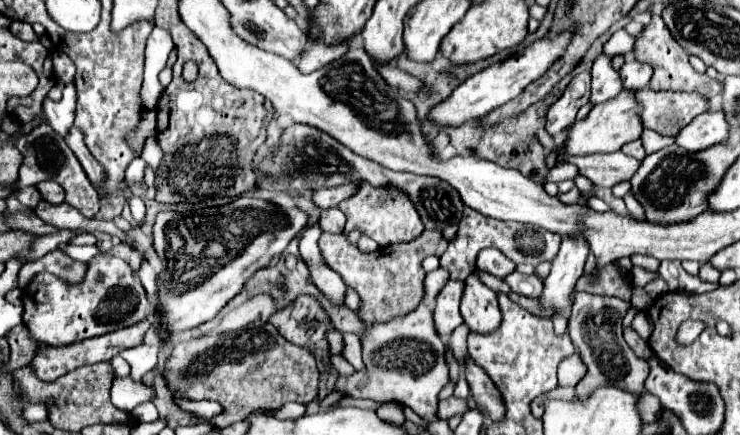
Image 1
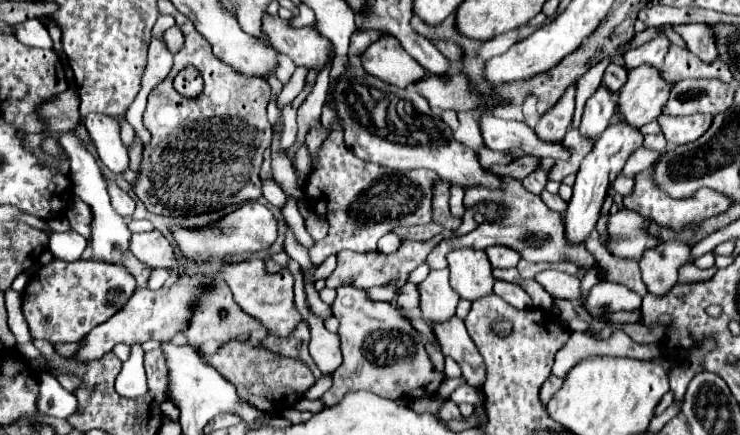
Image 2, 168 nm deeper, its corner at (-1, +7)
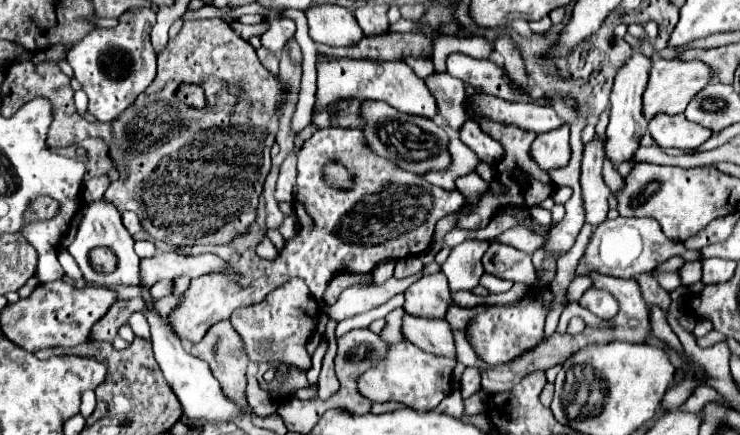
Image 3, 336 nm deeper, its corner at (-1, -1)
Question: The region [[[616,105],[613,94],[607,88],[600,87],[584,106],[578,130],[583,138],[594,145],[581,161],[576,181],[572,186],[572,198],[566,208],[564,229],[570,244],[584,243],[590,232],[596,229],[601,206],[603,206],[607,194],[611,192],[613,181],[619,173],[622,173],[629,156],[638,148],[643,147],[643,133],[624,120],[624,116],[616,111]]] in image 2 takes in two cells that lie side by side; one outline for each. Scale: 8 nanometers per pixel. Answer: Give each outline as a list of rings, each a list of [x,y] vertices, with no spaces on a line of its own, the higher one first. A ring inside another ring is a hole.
[[[598,88],[595,94],[587,100],[579,126],[583,138],[594,143],[603,134],[614,119],[617,102],[607,88]]]
[[[616,112],[612,124],[594,142],[593,149],[581,161],[572,186],[572,198],[566,208],[564,222],[565,235],[570,244],[584,243],[590,232],[596,229],[600,218],[600,211],[607,194],[611,192],[613,181],[622,173],[629,156],[638,148],[643,147],[644,135],[638,128],[634,128],[624,120],[621,113]]]

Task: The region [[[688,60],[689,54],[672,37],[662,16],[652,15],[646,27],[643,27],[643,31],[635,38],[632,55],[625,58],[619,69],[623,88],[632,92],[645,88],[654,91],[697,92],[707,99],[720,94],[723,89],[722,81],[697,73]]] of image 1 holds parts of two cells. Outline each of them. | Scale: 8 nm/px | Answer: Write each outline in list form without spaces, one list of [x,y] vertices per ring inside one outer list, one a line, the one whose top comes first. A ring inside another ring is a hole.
[[[652,15],[646,27],[643,27],[643,31],[635,38],[632,56],[641,62],[651,64],[653,74],[648,88],[654,91],[697,92],[710,99],[715,94],[720,94],[723,89],[722,81],[695,71],[688,61],[689,54],[672,37],[660,15]]]
[[[628,55],[619,69],[619,74],[623,88],[635,92],[638,89],[648,88],[653,69],[651,64],[641,62],[641,60],[633,58],[632,55]]]

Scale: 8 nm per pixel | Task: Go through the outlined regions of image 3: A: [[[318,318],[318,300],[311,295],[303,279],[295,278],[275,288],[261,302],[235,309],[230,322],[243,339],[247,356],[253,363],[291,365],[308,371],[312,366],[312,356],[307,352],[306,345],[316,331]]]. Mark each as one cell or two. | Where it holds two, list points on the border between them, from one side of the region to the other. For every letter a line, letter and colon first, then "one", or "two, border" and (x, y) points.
A: one

